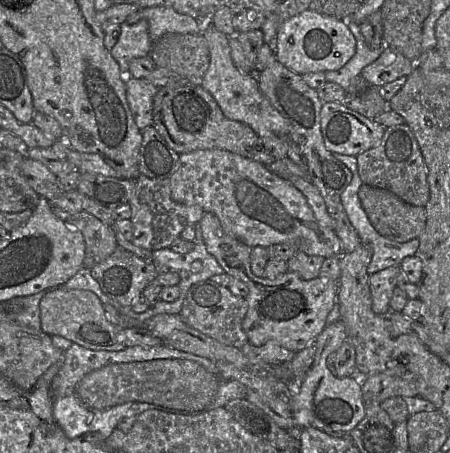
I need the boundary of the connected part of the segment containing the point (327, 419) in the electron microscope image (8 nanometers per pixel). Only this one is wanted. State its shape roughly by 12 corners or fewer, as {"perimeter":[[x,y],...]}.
{"perimeter":[[341,320],[316,338],[313,365],[293,389],[296,429],[350,433],[364,418],[361,385],[328,356]]}

